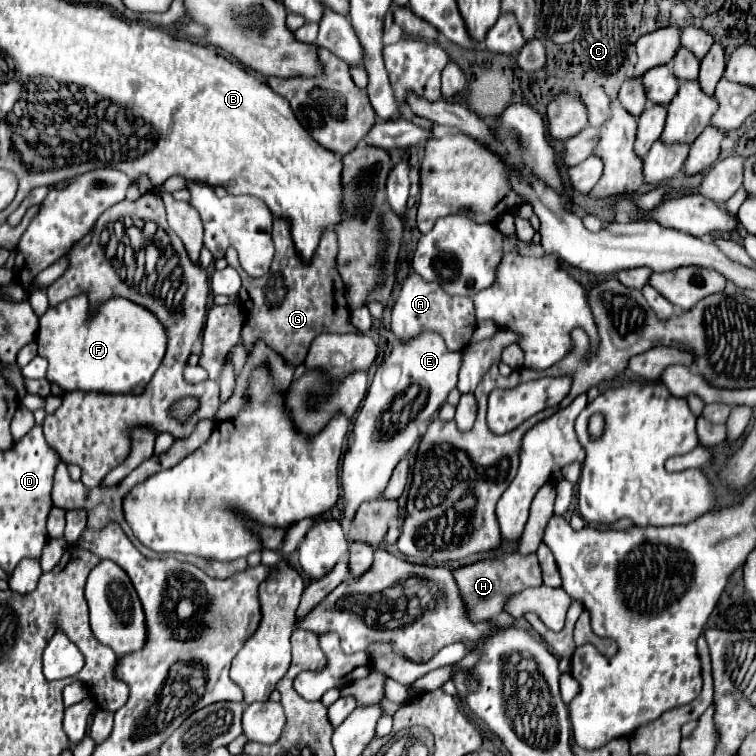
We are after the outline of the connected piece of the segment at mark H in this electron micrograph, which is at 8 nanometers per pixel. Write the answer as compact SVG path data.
M516 551L502 559L486 559L486 561L472 563L468 567L460 567L454 571L454 579L462 591L462 597L470 611L470 617L474 621L494 619L496 615L500 615L506 605L506 595L514 595L528 587L542 585L542 573L540 573L536 553L522 557Z

